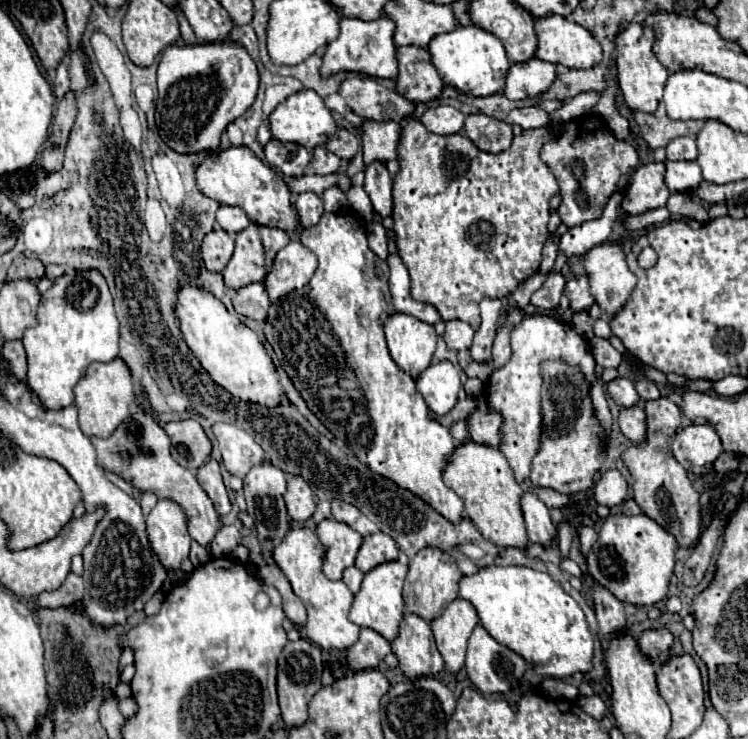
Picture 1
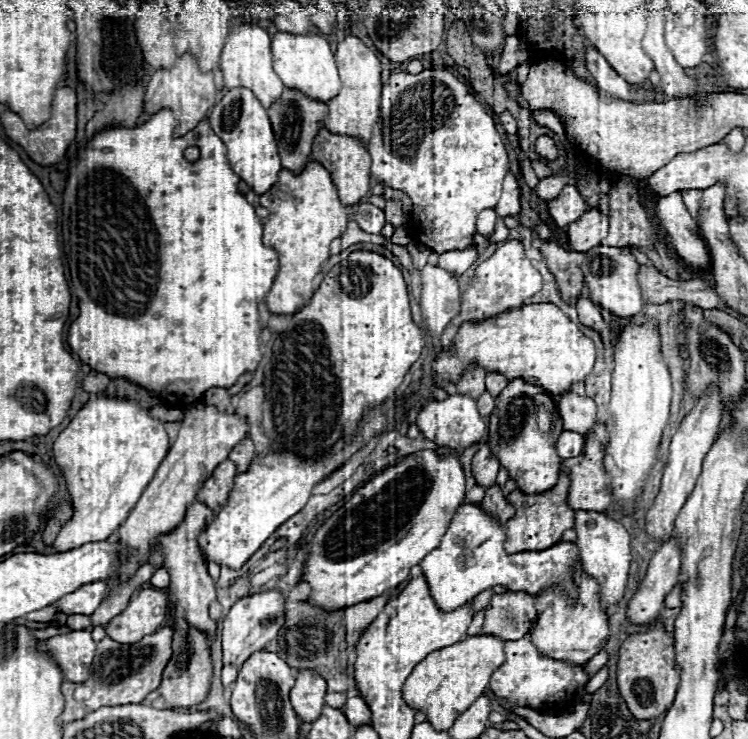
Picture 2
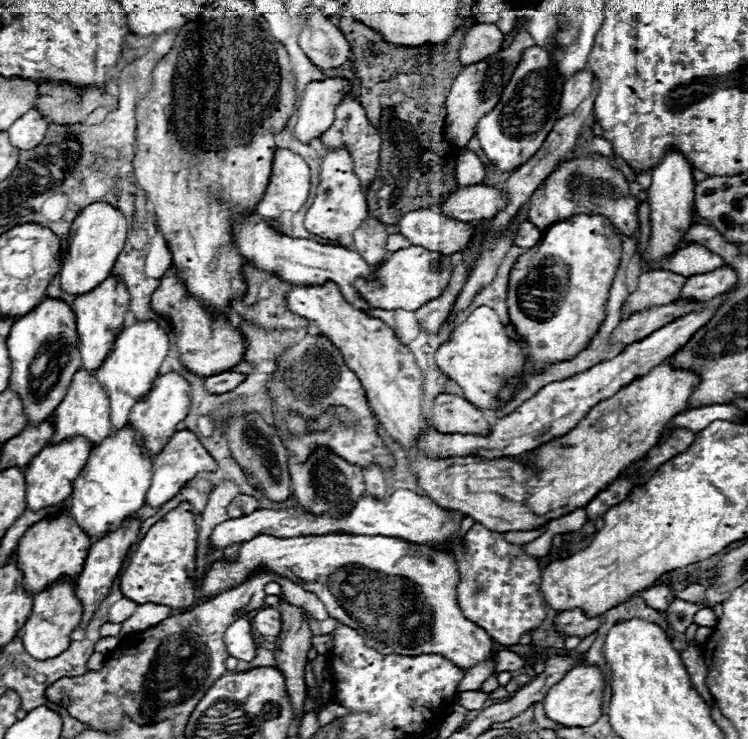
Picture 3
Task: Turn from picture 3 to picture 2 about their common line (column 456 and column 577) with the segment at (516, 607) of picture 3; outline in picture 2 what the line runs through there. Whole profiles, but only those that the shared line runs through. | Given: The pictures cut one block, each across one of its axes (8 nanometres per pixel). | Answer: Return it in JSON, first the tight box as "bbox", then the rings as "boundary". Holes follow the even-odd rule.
{"bbox":[420,504,578,612],"boundary":[[[462,504],[458,508],[440,546],[420,562],[432,598],[440,610],[450,612],[470,602],[486,588],[494,586],[506,586],[508,590],[526,592],[530,596],[538,596],[546,588],[560,586],[566,598],[572,604],[576,602],[576,584],[574,584],[574,570],[578,564],[576,544],[562,540],[546,550],[538,552],[526,550],[506,554],[504,540],[506,540],[504,526],[498,524],[498,520],[494,520],[494,516],[490,516],[480,504]]]}

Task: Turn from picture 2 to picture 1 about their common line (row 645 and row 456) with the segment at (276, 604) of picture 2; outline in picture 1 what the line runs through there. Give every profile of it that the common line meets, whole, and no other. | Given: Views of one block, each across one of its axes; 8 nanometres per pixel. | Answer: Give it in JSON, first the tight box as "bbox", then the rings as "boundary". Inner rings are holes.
{"bbox":[214,422,266,478],"boundary":[[[218,422],[214,424],[214,434],[220,442],[224,466],[232,476],[244,478],[250,472],[250,466],[256,466],[258,462],[266,462],[266,454],[262,454],[262,446],[258,446],[246,430],[226,422]]]}

